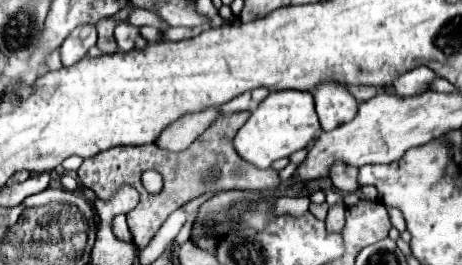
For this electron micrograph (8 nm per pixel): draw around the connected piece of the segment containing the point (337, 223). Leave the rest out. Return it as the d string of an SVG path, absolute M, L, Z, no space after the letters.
M335 204L329 208L327 220L325 220L325 228L327 232L341 232L345 224L345 204Z

